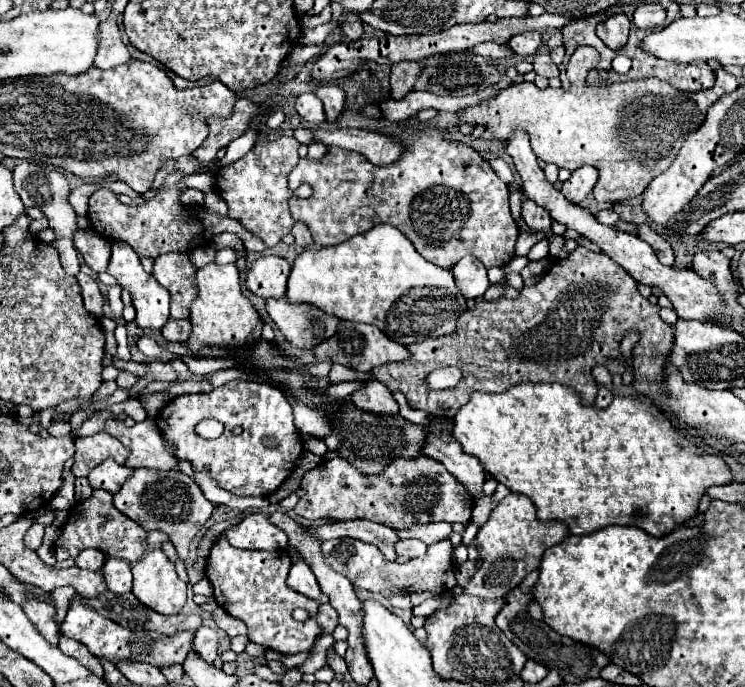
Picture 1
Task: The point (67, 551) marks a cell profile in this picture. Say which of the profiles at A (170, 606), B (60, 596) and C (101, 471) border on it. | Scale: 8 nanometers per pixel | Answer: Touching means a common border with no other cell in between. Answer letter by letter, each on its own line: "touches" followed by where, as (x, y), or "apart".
A: touches (141, 557)
B: apart
C: touches (104, 489)

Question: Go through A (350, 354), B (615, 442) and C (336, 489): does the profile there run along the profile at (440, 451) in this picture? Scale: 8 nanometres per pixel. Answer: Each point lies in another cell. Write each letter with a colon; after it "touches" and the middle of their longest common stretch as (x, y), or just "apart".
A: apart
B: touches (469, 453)
C: touches (451, 474)

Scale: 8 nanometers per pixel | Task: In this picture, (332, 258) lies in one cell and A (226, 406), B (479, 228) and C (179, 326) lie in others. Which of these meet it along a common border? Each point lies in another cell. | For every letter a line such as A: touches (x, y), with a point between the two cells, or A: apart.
A: apart
B: touches (402, 233)
C: apart

